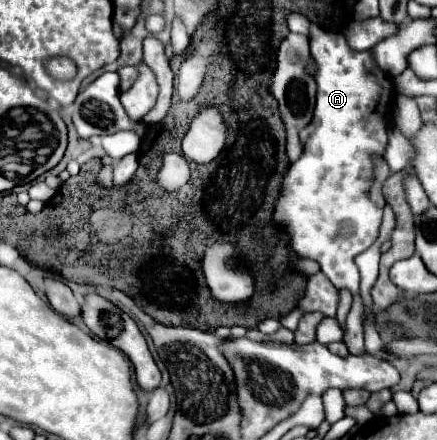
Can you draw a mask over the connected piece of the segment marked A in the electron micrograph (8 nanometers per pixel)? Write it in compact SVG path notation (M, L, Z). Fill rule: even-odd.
M311 25L309 43L311 43L313 61L317 65L317 71L315 71L315 83L317 83L315 115L313 115L311 123L305 129L301 129L301 133L299 133L301 145L303 145L303 155L299 157L299 161L289 165L287 177L281 187L281 197L277 199L277 205L275 205L273 221L277 225L285 227L287 237L289 237L289 245L297 255L317 261L321 265L321 271L327 275L327 279L335 287L351 289L353 304L346 318L343 341L350 354L359 355L364 352L364 305L361 305L361 297L359 297L359 271L357 271L353 259L355 259L355 255L369 249L379 235L383 211L377 209L369 201L367 189L371 187L371 179L373 179L371 155L381 155L387 145L383 117L385 117L385 111L393 103L395 89L391 83L391 77L373 63L371 51L363 51L363 53L353 51L341 33L323 31L319 25Z

